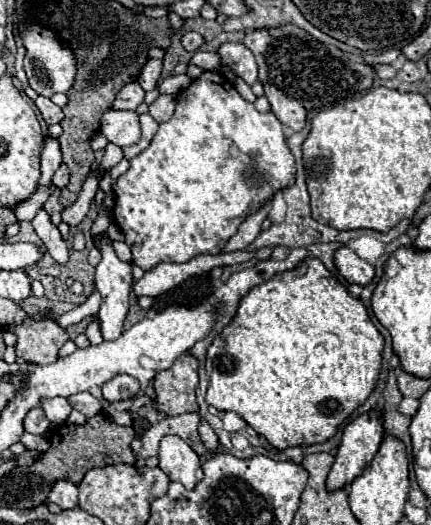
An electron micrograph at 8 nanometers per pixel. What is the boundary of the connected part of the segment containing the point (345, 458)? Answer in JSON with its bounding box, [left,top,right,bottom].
[327,409,383,491]

